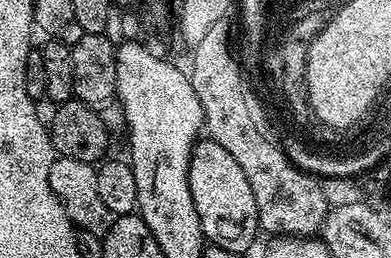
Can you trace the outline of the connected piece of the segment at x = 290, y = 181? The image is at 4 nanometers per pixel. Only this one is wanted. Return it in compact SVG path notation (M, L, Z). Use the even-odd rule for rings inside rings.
M221 21L210 25L210 29L202 37L202 41L198 41L191 48L192 51L192 67L190 66L190 78L194 85L194 93L198 93L198 101L204 110L204 127L206 128L207 138L214 140L218 145L222 145L222 149L226 149L226 153L230 153L230 157L234 157L234 161L238 161L242 173L246 173L246 181L250 181L250 190L254 192L254 205L258 205L258 221L260 222L260 231L268 235L275 236L303 236L312 237L319 232L320 227L324 223L326 214L326 206L324 207L324 191L319 187L317 180L307 171L293 166L289 158L287 150L275 139L277 136L271 126L269 127L250 127L248 123L254 123L254 117L248 113L250 109L250 101L246 101L246 97L250 97L250 92L244 89L242 85L244 73L242 64L238 58L237 52L234 50L234 41L228 36L227 22ZM220 113L230 113L230 117L234 117L236 121L244 121L246 127L220 127L222 123L222 115Z

